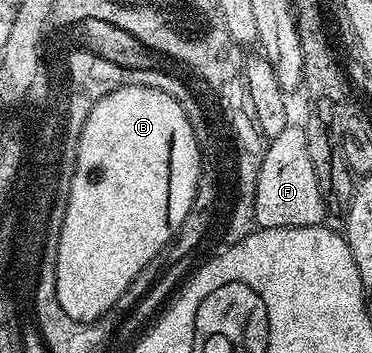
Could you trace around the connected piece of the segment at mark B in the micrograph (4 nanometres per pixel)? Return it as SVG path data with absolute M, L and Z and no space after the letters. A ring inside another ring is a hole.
M118 88L110 96L102 96L86 116L56 256L58 302L76 322L89 323L111 311L134 276L161 257L174 228L183 224L182 208L188 207L190 135L188 125L182 124L185 107L174 99L172 94L154 88Z

